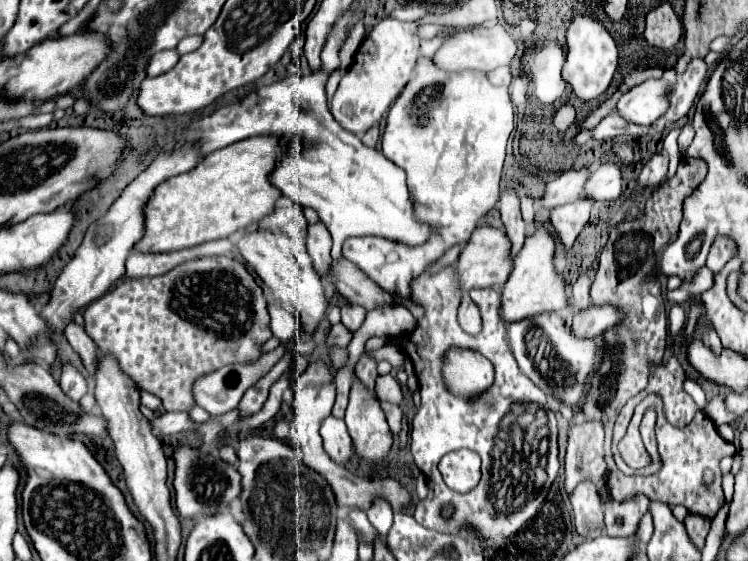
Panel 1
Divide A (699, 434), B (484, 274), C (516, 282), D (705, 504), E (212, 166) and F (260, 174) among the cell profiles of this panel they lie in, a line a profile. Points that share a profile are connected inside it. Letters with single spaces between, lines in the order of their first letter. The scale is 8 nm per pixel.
A D
B
C
E F

